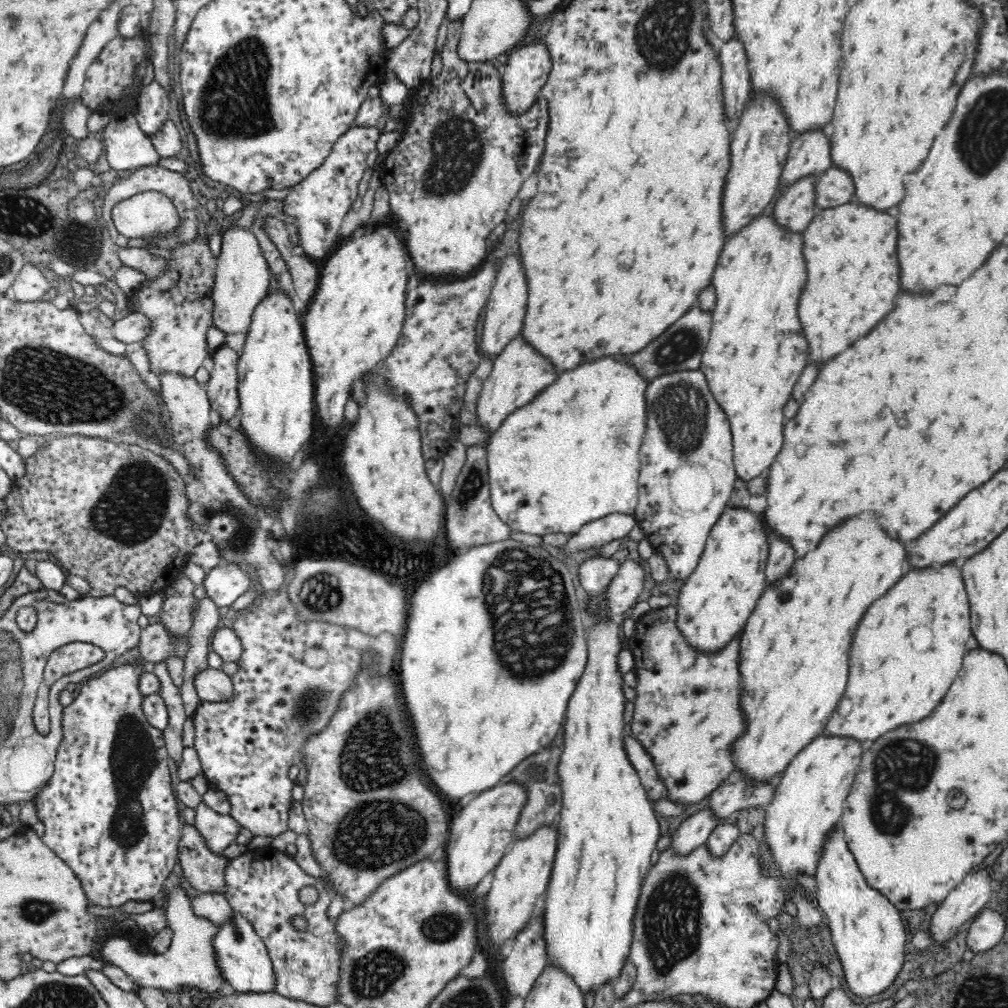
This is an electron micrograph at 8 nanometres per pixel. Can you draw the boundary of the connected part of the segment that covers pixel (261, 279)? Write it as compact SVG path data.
M234 227L222 236L221 254L218 256L215 272L213 306L213 326L224 334L247 334L254 314L254 308L270 292L270 271L260 244L251 229Z

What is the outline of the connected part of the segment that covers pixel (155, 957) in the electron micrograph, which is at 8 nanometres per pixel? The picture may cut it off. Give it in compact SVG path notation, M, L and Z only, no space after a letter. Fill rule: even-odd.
M166 885L166 891L162 891L151 902L153 907L162 907L166 911L168 926L172 929L173 937L167 951L162 954L138 953L130 940L125 937L110 937L103 944L101 958L111 964L115 964L134 977L136 984L141 988L156 988L164 991L178 992L184 989L195 988L206 994L220 993L224 990L226 979L221 975L217 965L217 956L213 951L213 938L217 931L214 922L194 914L191 900L186 897L182 887Z

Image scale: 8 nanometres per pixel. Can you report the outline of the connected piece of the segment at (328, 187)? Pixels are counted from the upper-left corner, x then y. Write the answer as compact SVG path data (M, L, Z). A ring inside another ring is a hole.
M350 127L338 138L327 159L304 180L290 187L289 194L282 200L283 214L296 218L294 228L300 237L299 245L310 260L322 259L336 246L342 221L358 198L358 184L368 167L368 155L376 148L380 135L377 127Z

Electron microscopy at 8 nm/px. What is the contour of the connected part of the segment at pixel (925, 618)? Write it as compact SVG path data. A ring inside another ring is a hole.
M956 566L908 572L860 620L849 652L850 678L826 734L874 742L890 730L930 716L962 666L968 638L970 606L962 572Z

